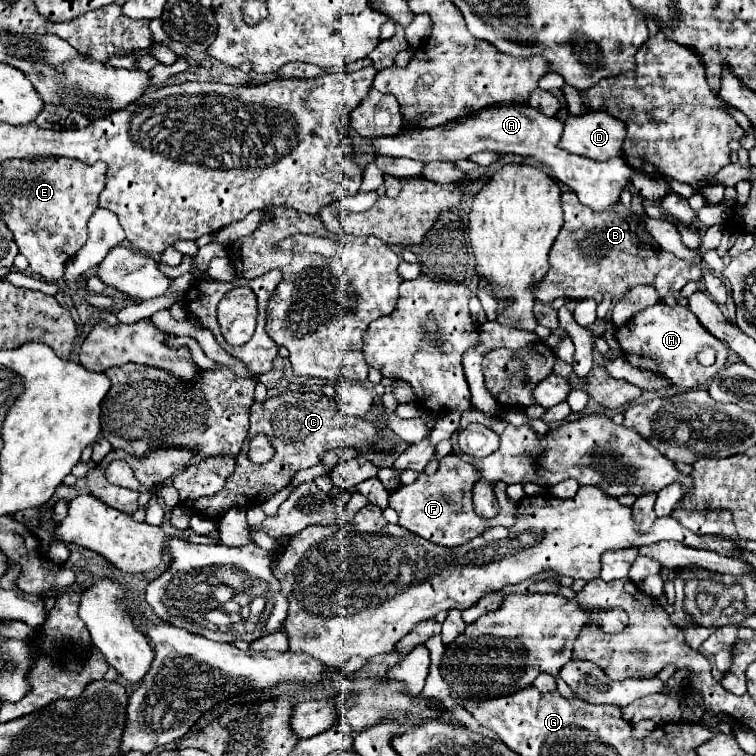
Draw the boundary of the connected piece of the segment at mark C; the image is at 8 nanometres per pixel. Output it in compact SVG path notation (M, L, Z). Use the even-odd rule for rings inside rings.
M285 391L285 393L279 393L279 395L269 397L265 401L255 401L251 405L251 411L249 411L249 421L251 421L249 435L245 439L241 453L237 455L235 471L227 477L225 487L219 493L205 497L205 499L197 499L193 503L193 507L203 517L219 519L233 507L247 509L247 507L261 505L267 501L267 497L271 497L273 493L277 493L279 489L289 485L297 471L307 469L311 465L317 465L327 451L339 449L339 447L363 449L363 445L371 445L371 441L385 437L381 427L377 427L373 423L365 423L363 419L343 415L335 407L335 399L329 399L329 397L319 395L319 393ZM259 433L267 435L267 439L271 441L271 445L275 449L273 459L269 463L263 463L263 465L253 463L247 455L251 439Z

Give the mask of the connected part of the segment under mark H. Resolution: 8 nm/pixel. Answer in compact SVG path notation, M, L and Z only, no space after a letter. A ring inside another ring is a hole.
M655 303L653 307L639 311L633 315L629 323L617 329L617 339L623 349L625 359L639 367L639 369L649 369L657 375L663 375L673 381L673 385L683 387L683 389L697 389L703 387L715 373L725 365L727 361L727 347L721 339L711 335L695 315L691 315L689 307L683 305L665 305L665 303ZM703 347L713 347L717 351L717 359L711 367L705 367L697 361L697 353Z

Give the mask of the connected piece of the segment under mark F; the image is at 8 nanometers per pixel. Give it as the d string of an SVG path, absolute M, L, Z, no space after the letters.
M449 453L449 455L441 457L437 473L433 473L433 475L421 473L415 483L403 485L397 491L393 491L389 497L389 507L399 513L401 527L405 527L407 531L411 531L431 543L445 545L445 547L463 545L463 543L475 539L477 535L485 533L491 525L515 523L517 503L507 497L505 483L495 485L495 497L499 501L499 515L493 519L481 519L475 515L473 503L471 503L471 489L473 489L475 479L477 479L477 471L469 463L465 463L461 457L457 457L455 453Z

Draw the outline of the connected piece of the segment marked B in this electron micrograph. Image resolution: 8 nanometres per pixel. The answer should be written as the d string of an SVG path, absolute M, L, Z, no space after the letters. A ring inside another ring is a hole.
M571 191L563 193L561 207L565 213L565 225L561 233L557 235L551 253L549 253L549 271L543 277L541 283L533 287L535 297L543 303L551 303L557 297L563 299L587 299L593 297L595 293L609 293L615 299L621 299L627 291L631 291L635 285L653 285L659 293L659 297L679 297L679 291L685 287L687 281L699 281L701 279L701 267L697 265L687 265L685 261L677 259L673 253L663 251L651 235L645 231L645 211L641 205L641 199L633 199L633 209L627 211L623 207L617 207L615 211L603 211L595 213L583 203L579 203L579 197Z

